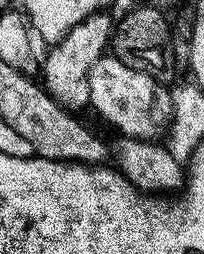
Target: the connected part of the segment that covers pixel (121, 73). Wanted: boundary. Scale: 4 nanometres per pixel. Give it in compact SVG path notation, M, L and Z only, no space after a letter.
M104 54L90 68L90 107L107 122L121 130L123 136L148 139L161 125L170 121L172 100L170 89L160 80L143 71L133 70L113 54Z

